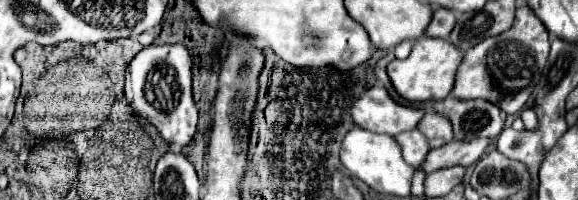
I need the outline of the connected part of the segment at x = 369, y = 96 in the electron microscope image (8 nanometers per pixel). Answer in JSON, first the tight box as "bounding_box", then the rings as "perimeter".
{"bounding_box":[350,86,424,136],"perimeter":[[[382,86],[368,88],[360,98],[352,102],[350,112],[354,126],[388,136],[414,130],[424,116],[424,112],[418,108],[396,104]]]}

